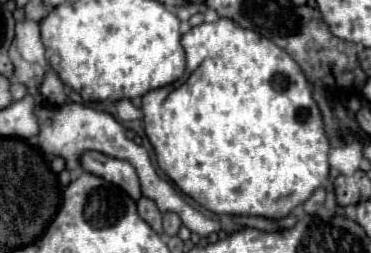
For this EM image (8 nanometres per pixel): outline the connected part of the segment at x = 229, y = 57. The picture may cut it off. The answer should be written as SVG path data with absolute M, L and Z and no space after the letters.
M218 19L214 23L202 23L198 27L192 27L186 35L182 35L182 47L184 47L186 56L186 69L193 70L192 75L182 85L169 86L174 87L174 89L162 99L156 115L146 115L144 109L142 109L144 130L154 153L156 153L160 169L178 185L178 189L182 193L186 193L188 197L192 197L196 203L200 203L202 207L206 207L212 213L236 215L236 217L266 217L266 219L272 219L272 221L288 217L328 177L328 149L330 149L328 137L324 135L320 111L318 111L318 107L316 107L316 103L310 95L308 81L302 75L300 67L292 61L292 57L284 49L276 47L270 39L264 39L262 35L258 35L254 31L236 27L232 23L232 19Z

